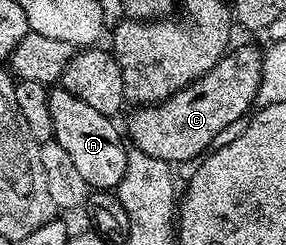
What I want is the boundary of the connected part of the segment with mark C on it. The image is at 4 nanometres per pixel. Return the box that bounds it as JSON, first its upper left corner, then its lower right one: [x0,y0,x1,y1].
[126,44,264,166]

